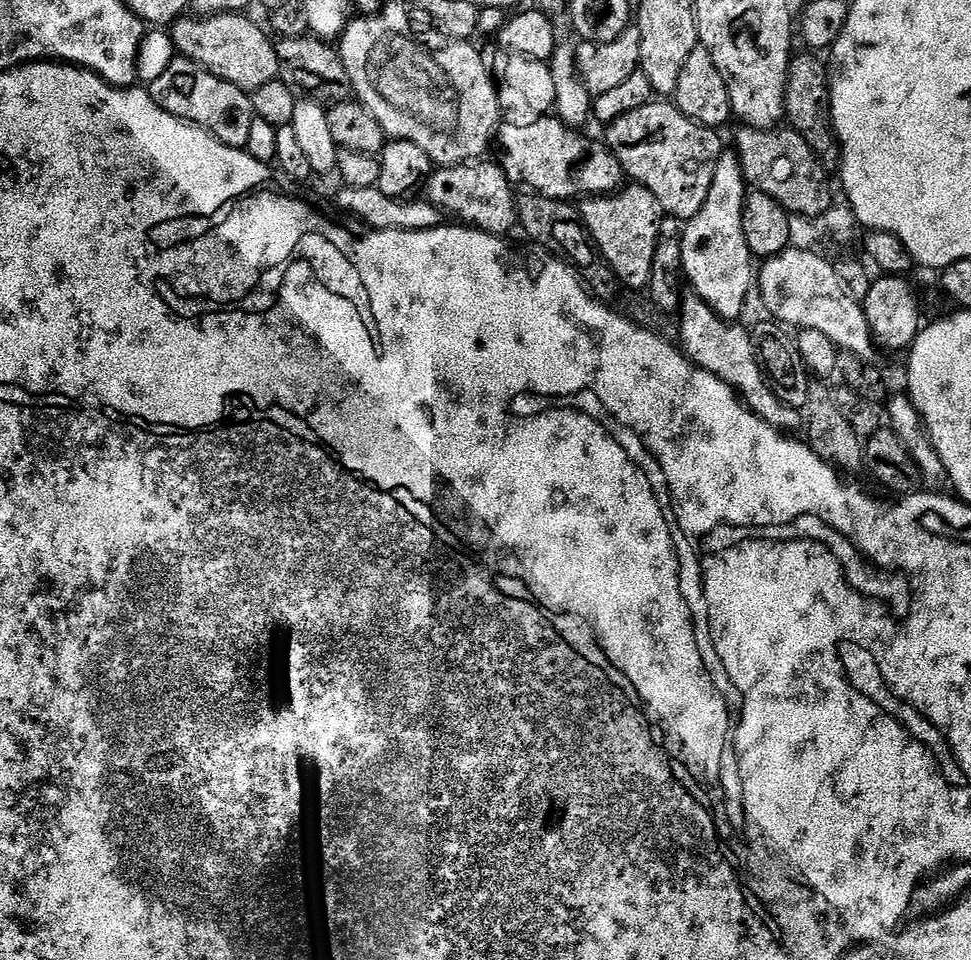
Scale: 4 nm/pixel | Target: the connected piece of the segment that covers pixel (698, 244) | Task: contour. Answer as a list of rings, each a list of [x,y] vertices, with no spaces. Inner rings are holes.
[[[725,151],[716,164],[710,194],[702,210],[683,225],[684,237],[678,240],[678,260],[684,263],[684,272],[692,283],[691,291],[729,322],[741,319],[744,303],[754,292],[754,257],[740,229],[745,195],[746,181],[740,159],[735,151]]]

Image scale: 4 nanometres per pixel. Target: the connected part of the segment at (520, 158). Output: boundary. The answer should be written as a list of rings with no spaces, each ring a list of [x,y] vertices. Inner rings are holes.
[[[542,118],[534,122],[534,126],[501,123],[498,129],[499,159],[513,185],[525,184],[528,187],[525,189],[533,193],[569,202],[575,201],[579,192],[609,195],[621,187],[623,168],[599,139],[584,141],[568,129],[571,127],[565,121],[548,119],[552,118]]]

